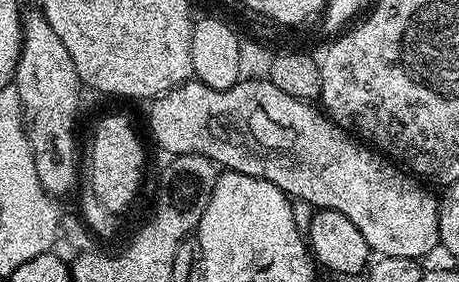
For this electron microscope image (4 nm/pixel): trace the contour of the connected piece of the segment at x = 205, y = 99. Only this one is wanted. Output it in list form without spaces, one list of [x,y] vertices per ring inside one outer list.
[[[189,79],[176,89],[155,98],[149,105],[152,106],[148,109],[148,129],[168,155],[209,157],[221,170],[254,175],[274,183],[297,202],[305,201],[316,209],[342,211],[342,215],[346,215],[346,219],[350,219],[350,223],[362,231],[373,254],[424,259],[432,248],[440,245],[440,206],[437,198],[432,198],[431,188],[418,183],[415,176],[409,175],[387,156],[349,135],[345,129],[339,129],[327,113],[317,108],[311,100],[286,95],[286,91],[278,91],[272,81],[241,79],[229,89],[215,89],[206,87],[198,80]]]

